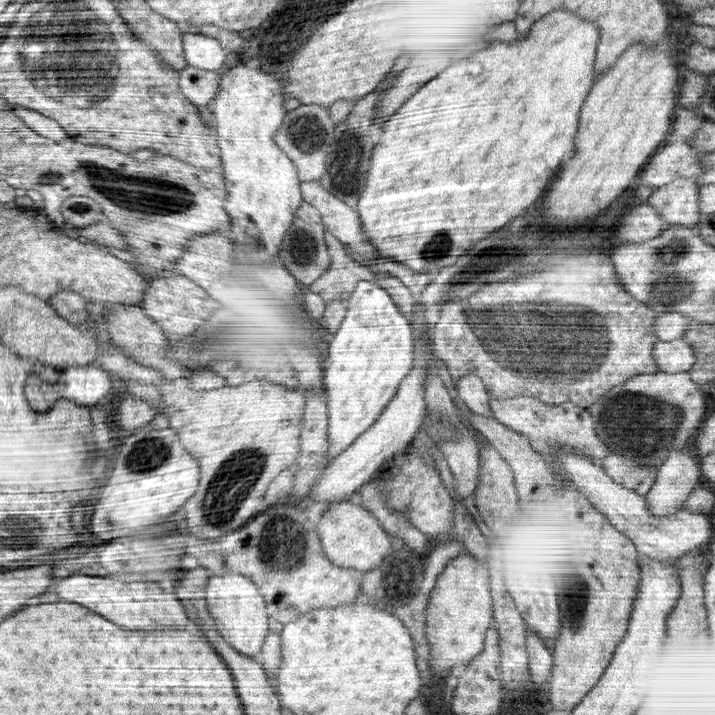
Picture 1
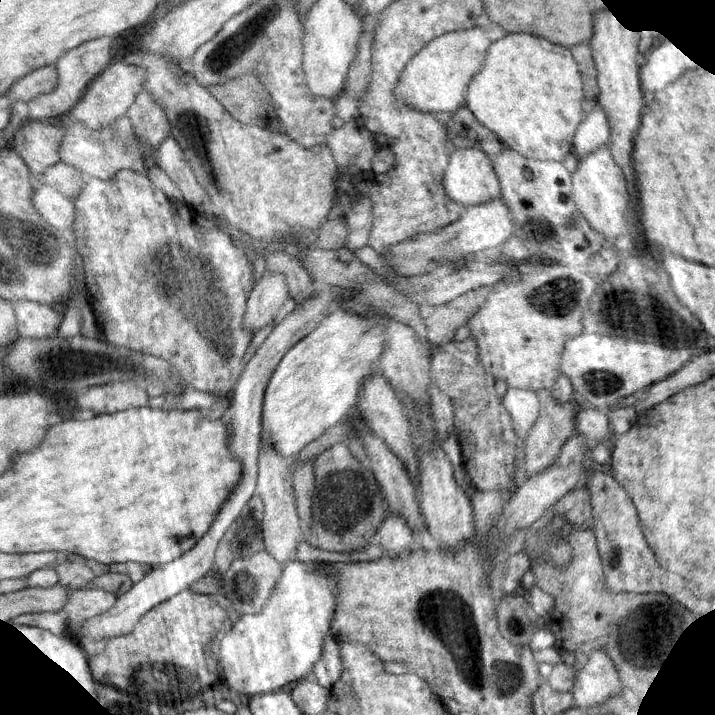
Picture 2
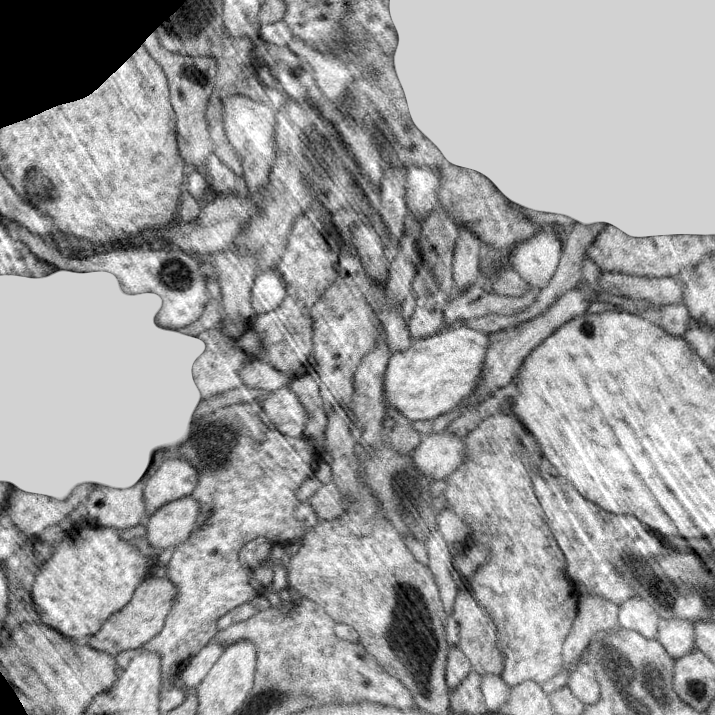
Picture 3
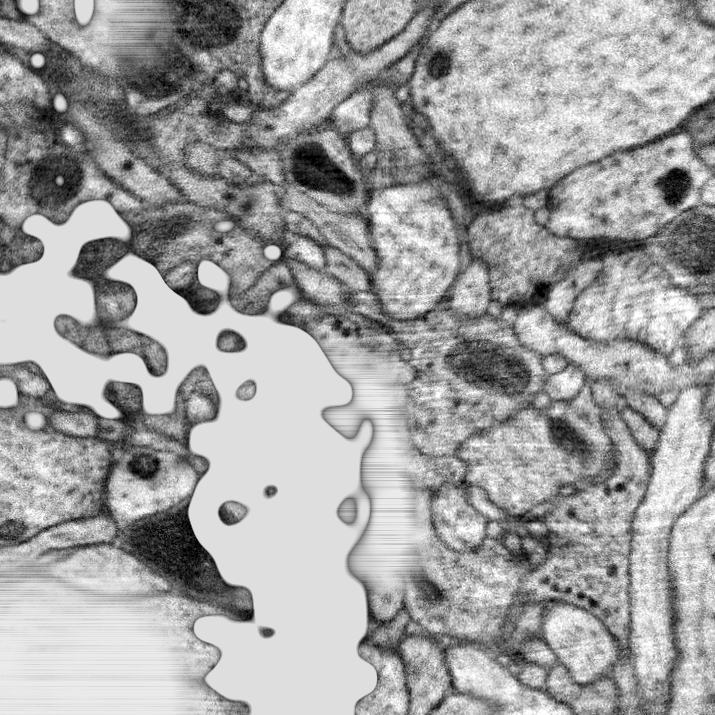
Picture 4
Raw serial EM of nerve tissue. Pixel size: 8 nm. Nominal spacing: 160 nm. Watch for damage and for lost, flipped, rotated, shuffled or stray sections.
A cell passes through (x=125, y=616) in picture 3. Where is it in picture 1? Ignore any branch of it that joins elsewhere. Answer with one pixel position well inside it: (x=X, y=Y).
(x=461, y=611)

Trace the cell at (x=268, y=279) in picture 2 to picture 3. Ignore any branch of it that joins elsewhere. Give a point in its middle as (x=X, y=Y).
(x=438, y=455)

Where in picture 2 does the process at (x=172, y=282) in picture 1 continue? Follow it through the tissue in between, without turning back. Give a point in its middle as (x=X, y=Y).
(x=491, y=447)

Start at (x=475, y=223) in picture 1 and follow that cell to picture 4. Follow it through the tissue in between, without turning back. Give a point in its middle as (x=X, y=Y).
(x=485, y=85)

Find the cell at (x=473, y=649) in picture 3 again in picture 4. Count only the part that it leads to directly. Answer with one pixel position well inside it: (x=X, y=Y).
(x=630, y=368)

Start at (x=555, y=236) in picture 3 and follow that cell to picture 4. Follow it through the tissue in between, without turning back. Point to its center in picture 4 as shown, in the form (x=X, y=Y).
(x=355, y=113)

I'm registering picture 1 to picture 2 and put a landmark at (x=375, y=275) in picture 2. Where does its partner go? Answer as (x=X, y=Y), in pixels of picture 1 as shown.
(x=398, y=416)

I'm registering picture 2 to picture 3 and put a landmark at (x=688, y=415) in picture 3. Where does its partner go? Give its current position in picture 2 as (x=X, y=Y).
(x=61, y=526)

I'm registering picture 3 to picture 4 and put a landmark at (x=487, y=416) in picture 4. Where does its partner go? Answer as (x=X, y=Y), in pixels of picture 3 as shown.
(x=372, y=537)

